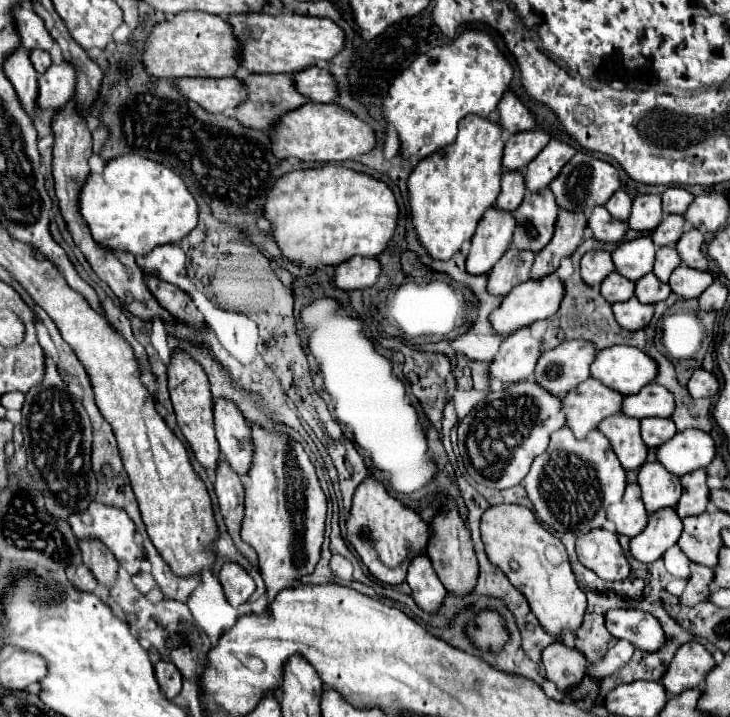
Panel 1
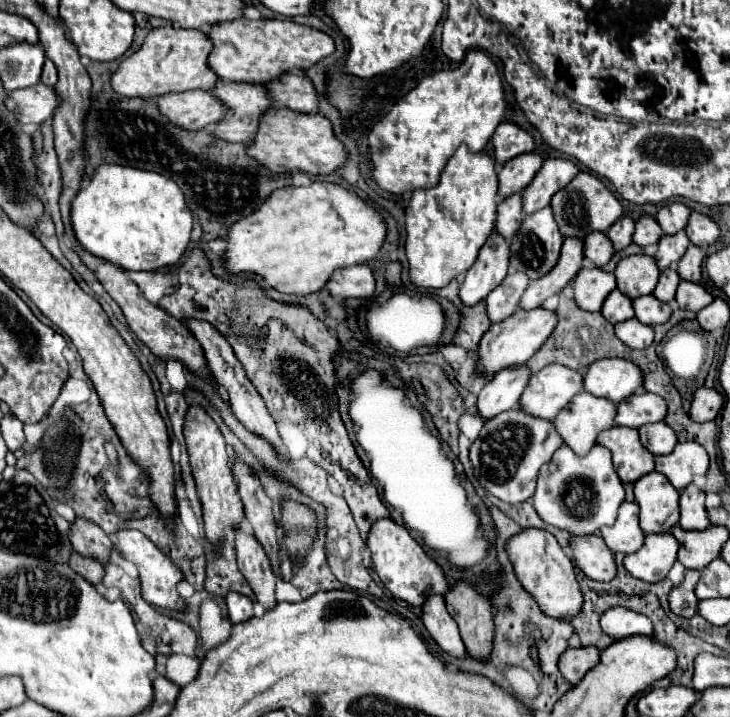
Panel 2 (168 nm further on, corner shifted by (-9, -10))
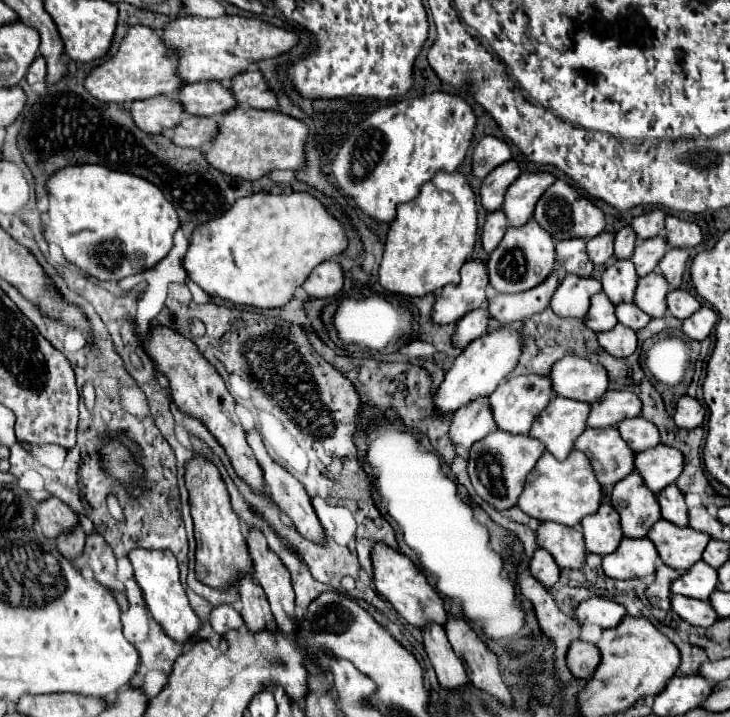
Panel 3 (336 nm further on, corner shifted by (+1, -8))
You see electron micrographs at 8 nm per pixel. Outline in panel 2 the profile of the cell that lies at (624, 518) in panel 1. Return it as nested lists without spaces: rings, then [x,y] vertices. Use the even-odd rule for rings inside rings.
[[[623,503],[615,525],[603,527],[601,537],[613,553],[635,553],[641,549],[645,533],[639,527],[639,507],[635,503]]]

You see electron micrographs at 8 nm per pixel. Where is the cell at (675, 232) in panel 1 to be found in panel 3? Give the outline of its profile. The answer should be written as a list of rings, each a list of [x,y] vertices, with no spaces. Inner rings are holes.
[[[657,235],[657,237],[651,237],[651,239],[637,243],[635,253],[633,253],[633,263],[635,263],[639,277],[655,271],[657,263],[661,261],[661,257],[667,251],[667,247],[669,247],[669,243],[665,241],[663,235]]]

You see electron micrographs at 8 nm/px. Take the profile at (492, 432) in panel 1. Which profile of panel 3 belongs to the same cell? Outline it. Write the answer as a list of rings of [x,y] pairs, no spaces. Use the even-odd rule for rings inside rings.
[[[495,429],[481,441],[473,443],[471,447],[467,459],[467,473],[471,485],[475,487],[477,495],[495,509],[509,509],[517,503],[517,497],[521,495],[525,485],[525,477],[533,469],[537,459],[543,455],[543,451],[545,451],[543,441],[531,435],[513,435],[503,429]]]

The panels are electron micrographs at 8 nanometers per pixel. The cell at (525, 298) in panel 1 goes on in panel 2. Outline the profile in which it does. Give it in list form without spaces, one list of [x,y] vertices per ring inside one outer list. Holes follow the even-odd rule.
[[[543,307],[531,309],[531,311],[517,311],[515,315],[511,315],[509,319],[501,321],[501,323],[493,323],[477,347],[477,371],[487,377],[487,375],[495,375],[507,367],[527,363],[531,359],[531,355],[535,355],[535,351],[551,335],[555,323],[557,323],[555,313],[547,311]]]

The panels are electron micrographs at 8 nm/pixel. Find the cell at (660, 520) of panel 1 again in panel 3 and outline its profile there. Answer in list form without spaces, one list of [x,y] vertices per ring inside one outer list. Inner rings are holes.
[[[649,537],[623,539],[619,549],[603,557],[603,571],[611,579],[635,579],[655,575],[659,553]]]

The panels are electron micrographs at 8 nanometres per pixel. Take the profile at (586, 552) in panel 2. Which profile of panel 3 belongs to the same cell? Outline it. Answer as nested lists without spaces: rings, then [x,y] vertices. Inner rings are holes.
[[[541,523],[537,529],[539,545],[545,547],[559,567],[583,569],[585,567],[585,539],[581,529],[563,527],[557,523]]]

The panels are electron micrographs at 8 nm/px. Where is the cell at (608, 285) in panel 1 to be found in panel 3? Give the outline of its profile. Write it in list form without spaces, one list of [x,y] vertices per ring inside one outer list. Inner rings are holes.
[[[597,293],[591,299],[591,307],[589,313],[585,315],[585,325],[589,325],[593,331],[609,331],[617,325],[617,317],[615,317],[615,305],[609,301],[609,297],[605,293]]]

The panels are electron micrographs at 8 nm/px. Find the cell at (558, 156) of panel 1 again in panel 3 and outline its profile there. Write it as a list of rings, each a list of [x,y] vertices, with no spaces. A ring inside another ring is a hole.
[[[523,171],[519,179],[507,189],[503,201],[503,213],[507,215],[509,225],[519,227],[525,225],[533,217],[535,203],[545,193],[549,185],[555,183],[555,175],[549,171]]]

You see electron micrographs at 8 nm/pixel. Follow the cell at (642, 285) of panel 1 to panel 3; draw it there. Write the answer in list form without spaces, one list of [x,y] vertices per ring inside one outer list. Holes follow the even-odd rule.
[[[621,303],[621,305],[617,305],[617,319],[619,319],[621,325],[631,327],[635,331],[643,329],[651,321],[651,317],[647,313],[643,313],[635,303]]]

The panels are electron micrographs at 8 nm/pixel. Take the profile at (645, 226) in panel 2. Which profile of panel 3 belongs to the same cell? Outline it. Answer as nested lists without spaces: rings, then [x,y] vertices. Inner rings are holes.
[[[625,225],[621,231],[617,231],[615,235],[615,257],[617,259],[627,259],[633,255],[635,251],[635,243],[637,243],[637,235],[633,231],[633,227]]]

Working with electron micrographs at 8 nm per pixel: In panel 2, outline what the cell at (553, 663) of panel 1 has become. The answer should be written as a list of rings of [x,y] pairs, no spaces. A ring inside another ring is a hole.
[[[577,647],[577,649],[567,649],[561,659],[559,659],[559,671],[563,677],[571,683],[577,685],[583,675],[593,669],[599,663],[599,649],[597,647]]]

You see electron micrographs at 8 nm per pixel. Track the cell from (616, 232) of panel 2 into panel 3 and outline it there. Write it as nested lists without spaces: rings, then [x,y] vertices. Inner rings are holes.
[[[599,233],[597,237],[587,241],[587,253],[595,265],[605,265],[613,257],[613,233]]]

